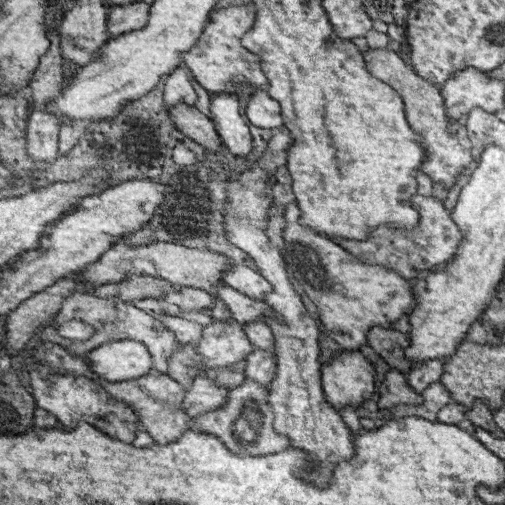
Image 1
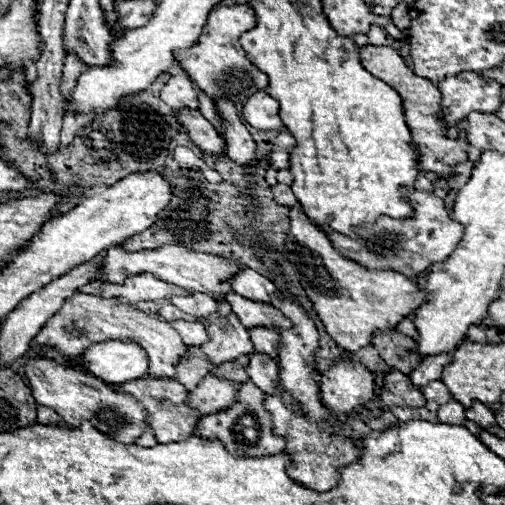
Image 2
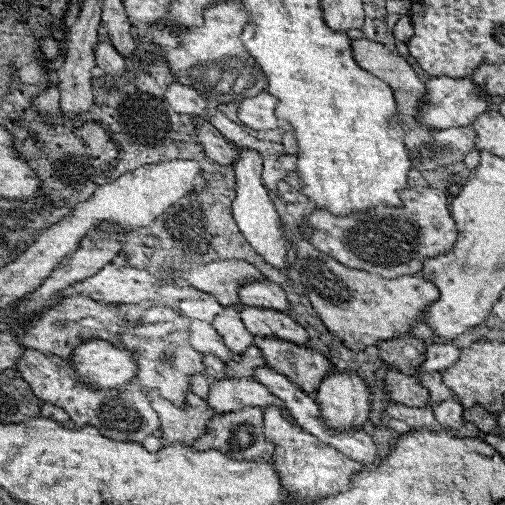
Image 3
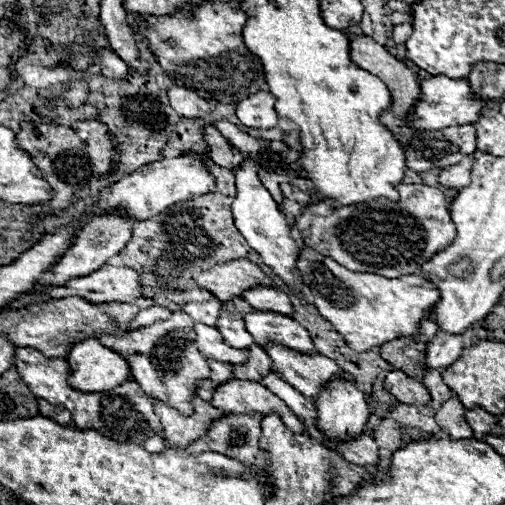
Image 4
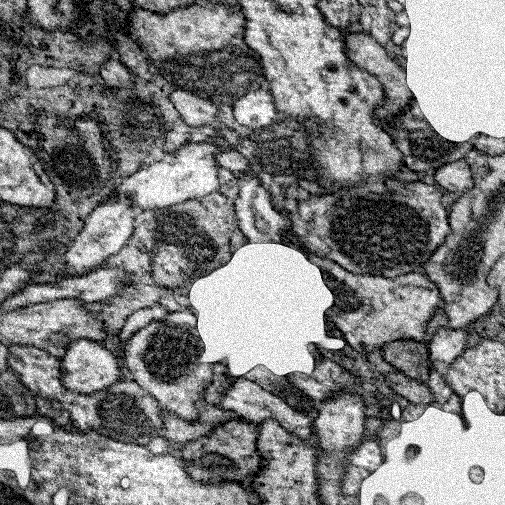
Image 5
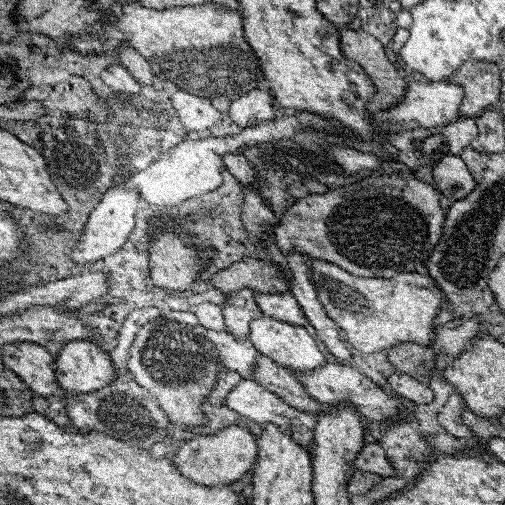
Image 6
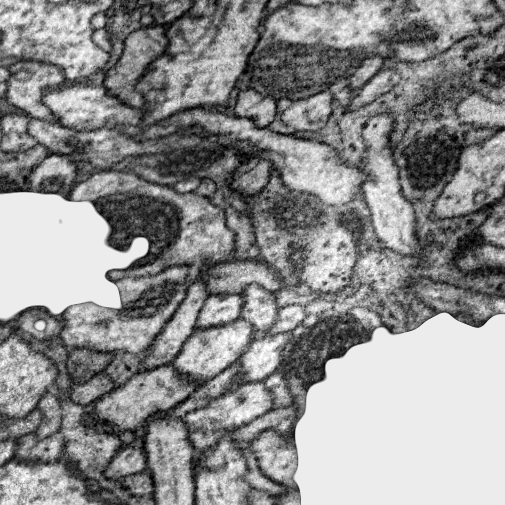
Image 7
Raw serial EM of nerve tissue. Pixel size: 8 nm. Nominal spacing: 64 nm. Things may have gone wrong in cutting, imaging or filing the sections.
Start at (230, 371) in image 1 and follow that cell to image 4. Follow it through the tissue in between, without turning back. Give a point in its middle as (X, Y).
(259, 363)

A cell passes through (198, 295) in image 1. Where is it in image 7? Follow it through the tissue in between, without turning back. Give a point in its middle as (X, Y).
(290, 317)

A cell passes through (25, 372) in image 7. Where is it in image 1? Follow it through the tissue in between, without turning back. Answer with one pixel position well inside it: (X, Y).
(477, 372)

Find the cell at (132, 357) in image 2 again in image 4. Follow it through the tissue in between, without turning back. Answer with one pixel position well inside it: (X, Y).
(95, 368)

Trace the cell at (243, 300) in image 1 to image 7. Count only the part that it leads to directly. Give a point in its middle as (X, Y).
(208, 351)

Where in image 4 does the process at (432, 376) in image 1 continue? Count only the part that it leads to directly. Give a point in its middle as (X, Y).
(446, 349)

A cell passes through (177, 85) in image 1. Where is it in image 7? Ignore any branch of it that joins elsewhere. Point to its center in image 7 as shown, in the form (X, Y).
(308, 114)

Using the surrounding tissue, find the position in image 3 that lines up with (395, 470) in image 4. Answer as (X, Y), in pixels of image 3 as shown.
(395, 470)

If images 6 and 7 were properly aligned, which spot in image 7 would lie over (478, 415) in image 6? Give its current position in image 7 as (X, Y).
(26, 415)

